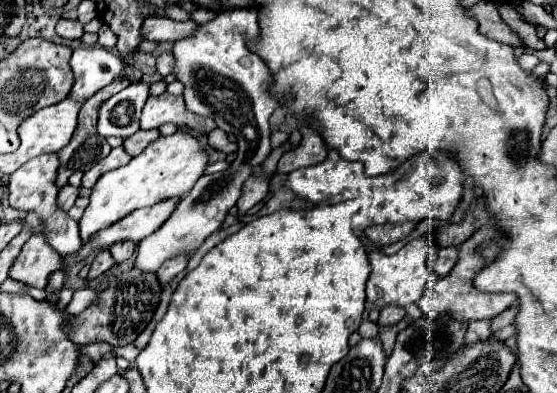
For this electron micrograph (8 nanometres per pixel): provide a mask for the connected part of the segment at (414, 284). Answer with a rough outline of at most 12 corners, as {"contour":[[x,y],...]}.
{"contour":[[428,235],[394,255],[370,253],[368,303],[384,307],[420,299],[438,275]]}

